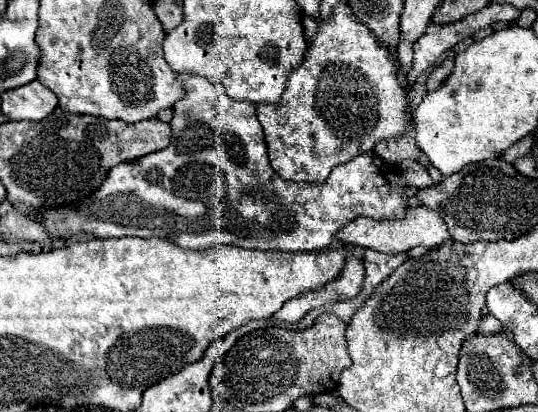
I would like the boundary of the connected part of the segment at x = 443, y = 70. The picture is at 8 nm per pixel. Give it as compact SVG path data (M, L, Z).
M445 59L431 75L429 75L429 79L427 79L427 91L435 91L437 87L441 87L443 83L445 83L445 79L451 75L451 71L453 71L453 59Z

